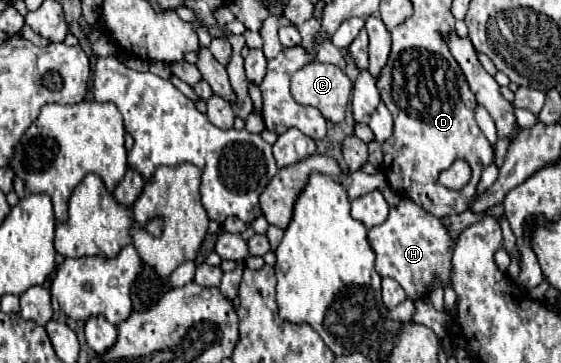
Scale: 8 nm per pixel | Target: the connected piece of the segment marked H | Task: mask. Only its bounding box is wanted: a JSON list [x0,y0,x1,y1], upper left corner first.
[369,198,453,298]

